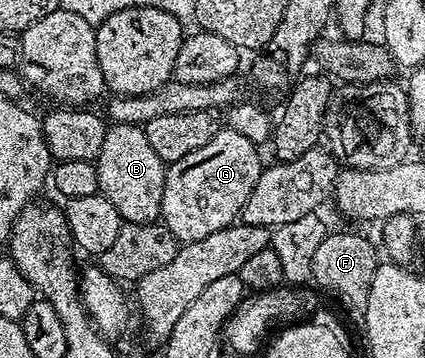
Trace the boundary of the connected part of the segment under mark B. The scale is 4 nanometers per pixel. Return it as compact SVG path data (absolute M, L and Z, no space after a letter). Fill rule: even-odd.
M112 124L105 135L105 143L101 143L101 151L94 162L94 167L99 180L99 192L105 199L109 199L109 203L113 203L113 207L117 207L124 222L150 225L160 220L161 195L165 195L167 165L161 159L161 155L157 155L157 151L153 151L144 126Z

